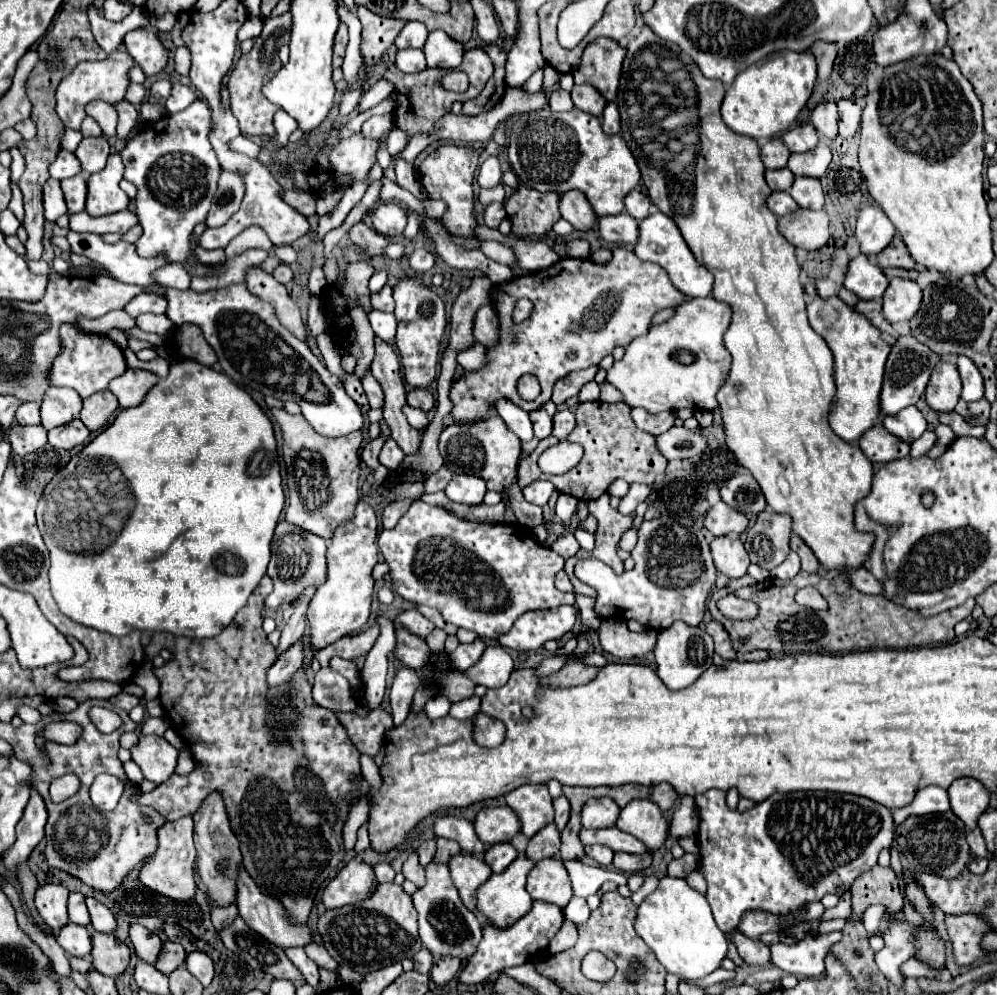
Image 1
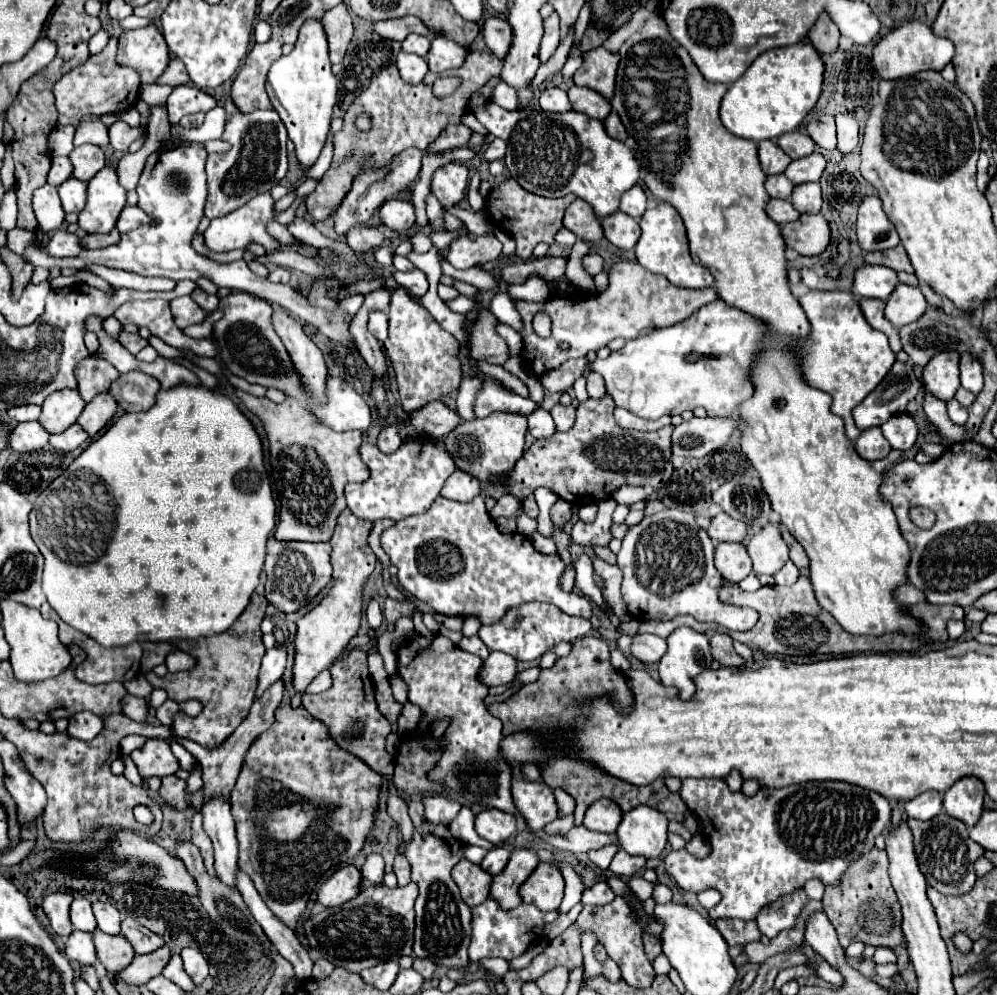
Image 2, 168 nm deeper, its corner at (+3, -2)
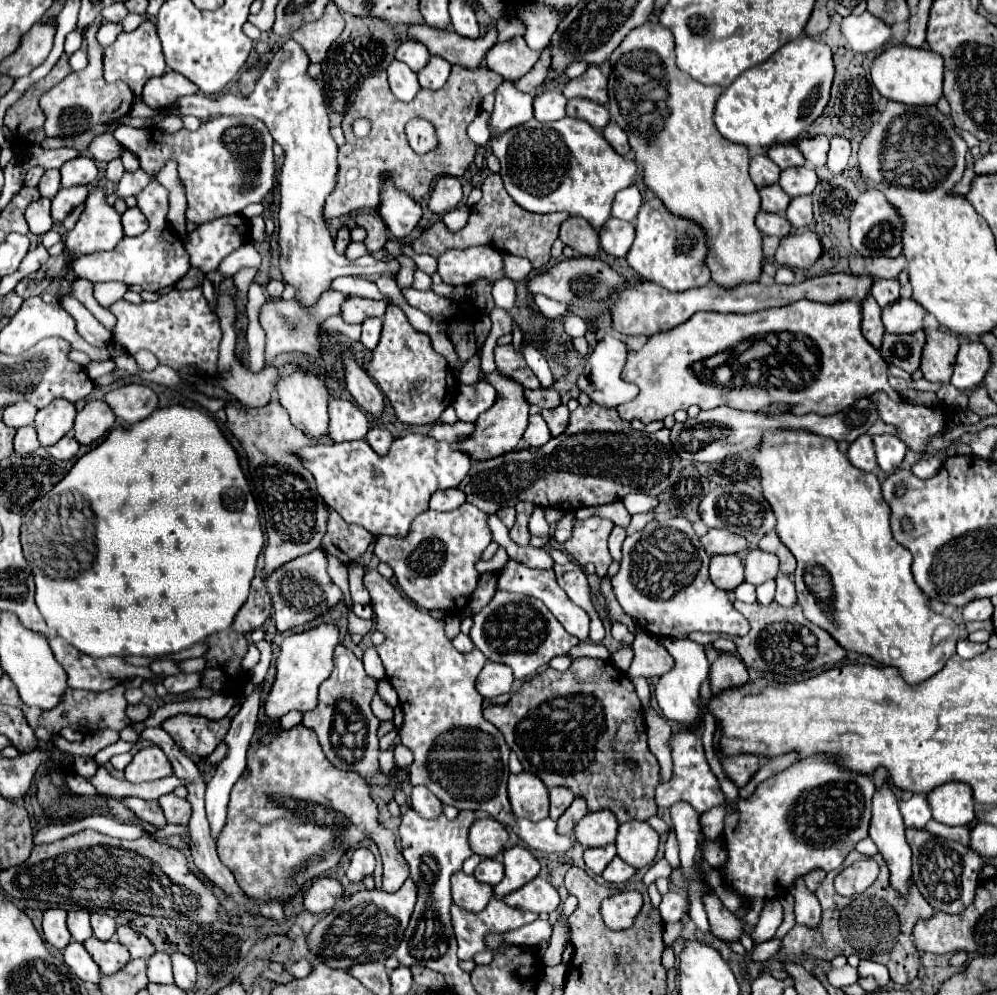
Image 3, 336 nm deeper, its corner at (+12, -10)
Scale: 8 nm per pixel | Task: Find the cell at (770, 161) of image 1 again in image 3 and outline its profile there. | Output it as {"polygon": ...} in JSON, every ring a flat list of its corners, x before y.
{"polygon":[[755,155,751,157,751,169,749,175,755,181,757,187,765,187,765,185,773,185,779,179,781,169,767,157,767,155]]}

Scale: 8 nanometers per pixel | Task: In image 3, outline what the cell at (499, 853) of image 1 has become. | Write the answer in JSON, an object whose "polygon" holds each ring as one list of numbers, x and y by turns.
{"polygon":[[483,859,483,861,477,865,477,869,475,869,473,875,475,875,477,881,481,881,481,883,497,885,497,883,503,879,503,863,497,861,497,859]]}

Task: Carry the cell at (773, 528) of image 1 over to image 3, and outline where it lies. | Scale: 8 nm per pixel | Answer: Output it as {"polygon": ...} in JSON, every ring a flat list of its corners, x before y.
{"polygon":[[759,547,747,551,743,565,745,565,745,581,749,581,751,585,761,585,769,579,775,579,779,573,779,559,773,553,767,553]]}

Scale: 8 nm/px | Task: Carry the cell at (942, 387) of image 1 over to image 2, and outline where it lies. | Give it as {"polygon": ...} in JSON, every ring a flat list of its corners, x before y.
{"polygon":[[940,351,924,367,924,375,922,375,924,387,942,401,952,399,956,389,960,387,958,361,960,355,956,351]]}

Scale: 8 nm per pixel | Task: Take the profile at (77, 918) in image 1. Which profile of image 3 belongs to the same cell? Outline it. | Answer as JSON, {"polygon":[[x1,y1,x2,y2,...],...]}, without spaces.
{"polygon":[[73,909,69,911,69,917,67,917,67,927,69,927,69,933,75,941,83,943,85,939,89,939,93,935,91,931,91,925,89,925,89,913,83,911,83,909]]}

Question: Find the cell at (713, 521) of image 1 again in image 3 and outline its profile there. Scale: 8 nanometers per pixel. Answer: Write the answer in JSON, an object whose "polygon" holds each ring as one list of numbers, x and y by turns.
{"polygon":[[709,529,701,537,701,545,707,555,723,555,723,553,739,553,747,549,745,537,735,537,735,533,727,533,725,529]]}

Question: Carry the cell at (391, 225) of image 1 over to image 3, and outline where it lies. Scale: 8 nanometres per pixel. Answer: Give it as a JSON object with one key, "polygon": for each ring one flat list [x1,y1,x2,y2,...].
{"polygon":[[389,181,383,185,379,213,387,229,397,237,407,237,421,219,421,207,403,191,397,191]]}

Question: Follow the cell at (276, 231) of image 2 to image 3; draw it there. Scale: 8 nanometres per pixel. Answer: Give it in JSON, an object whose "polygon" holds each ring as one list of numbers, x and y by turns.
{"polygon":[[253,217,251,219,251,239,255,243,263,243,267,239,267,233,265,233,265,223,261,217]]}

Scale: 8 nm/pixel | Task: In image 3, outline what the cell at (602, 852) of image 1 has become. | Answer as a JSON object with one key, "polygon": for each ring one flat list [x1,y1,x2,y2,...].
{"polygon":[[605,845,605,847,587,847,583,859,585,859,585,865,587,865,593,873,601,875,603,869,607,867,607,863,609,863,615,855,617,855,617,853,615,853,615,845]]}

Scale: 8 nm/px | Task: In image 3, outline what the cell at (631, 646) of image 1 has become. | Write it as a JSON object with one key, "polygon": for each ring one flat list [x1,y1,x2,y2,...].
{"polygon":[[639,631,633,641,633,663,629,667,631,675,639,677,659,677,667,673,673,667,671,655,657,643,655,637,651,637,645,631]]}

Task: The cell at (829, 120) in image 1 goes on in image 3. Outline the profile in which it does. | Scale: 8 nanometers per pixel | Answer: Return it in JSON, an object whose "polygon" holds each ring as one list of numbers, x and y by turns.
{"polygon":[[817,135,817,137,807,137,801,139,797,143,799,151,805,155,807,161,811,161,815,167,825,165,827,161,827,151,829,151,829,139,825,135]]}

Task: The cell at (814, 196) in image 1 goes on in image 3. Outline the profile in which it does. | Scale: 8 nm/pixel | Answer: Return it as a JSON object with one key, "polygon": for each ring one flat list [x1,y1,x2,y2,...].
{"polygon":[[811,195,807,197,793,197,785,217,795,229,805,229,813,221,813,211,811,211]]}

